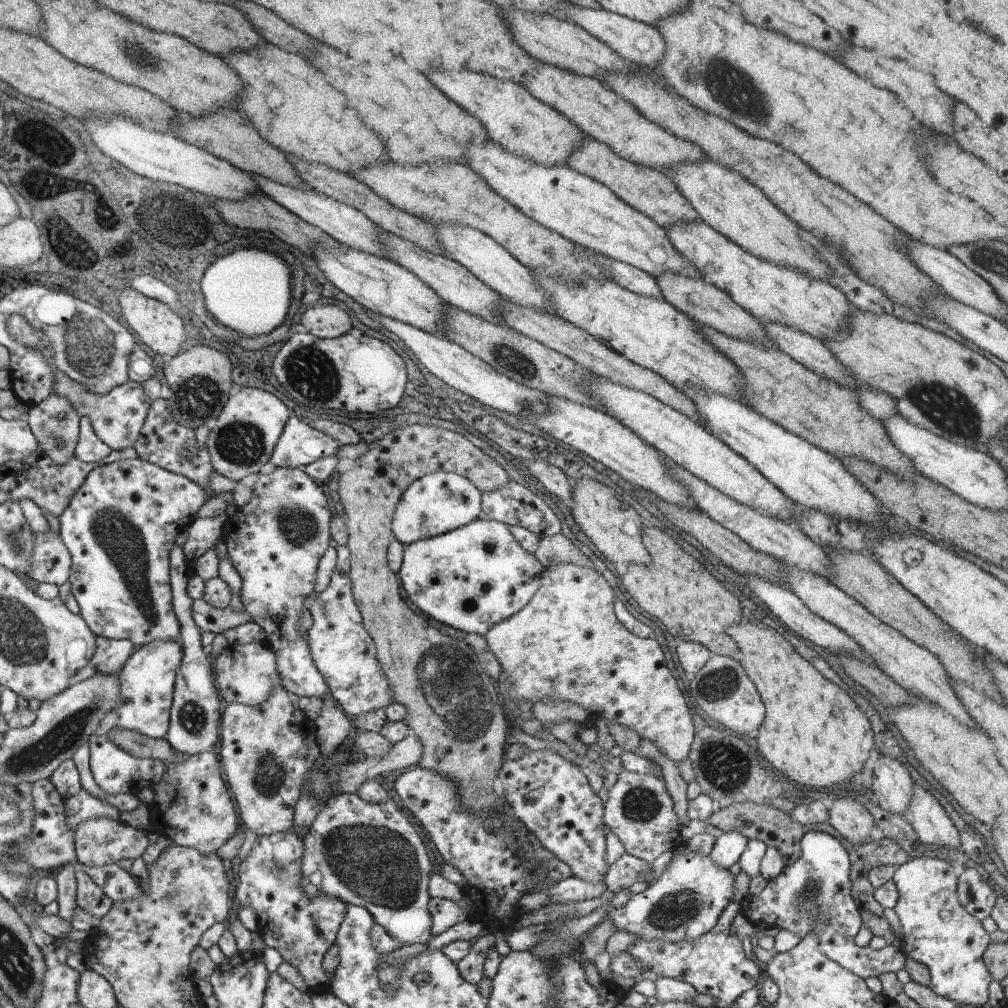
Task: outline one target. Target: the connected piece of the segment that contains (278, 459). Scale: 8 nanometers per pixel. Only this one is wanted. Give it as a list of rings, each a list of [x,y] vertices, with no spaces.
[[[292,416],[283,428],[280,448],[276,448],[276,456],[272,456],[272,464],[298,468],[322,457],[335,455],[339,448],[340,444],[334,438],[315,429],[311,422]]]

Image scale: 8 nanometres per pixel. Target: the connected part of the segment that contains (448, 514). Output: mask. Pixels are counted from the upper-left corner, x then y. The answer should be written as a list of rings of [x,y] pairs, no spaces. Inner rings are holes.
[[[436,471],[416,479],[412,488],[407,489],[408,492],[403,492],[404,504],[400,504],[400,512],[396,512],[396,524],[392,524],[397,540],[405,546],[443,535],[482,517],[480,488],[459,474]]]

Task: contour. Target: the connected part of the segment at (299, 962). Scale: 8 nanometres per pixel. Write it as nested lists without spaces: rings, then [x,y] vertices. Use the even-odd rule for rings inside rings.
[[[289,829],[271,835],[262,835],[238,868],[236,898],[239,906],[250,906],[258,917],[258,933],[265,942],[278,950],[284,961],[300,972],[311,993],[320,992],[331,985],[332,975],[323,968],[327,951],[335,944],[339,928],[347,916],[349,906],[336,896],[308,896],[304,892],[304,844],[303,833]]]

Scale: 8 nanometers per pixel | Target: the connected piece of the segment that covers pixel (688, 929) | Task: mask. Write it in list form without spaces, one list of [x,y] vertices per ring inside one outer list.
[[[686,848],[673,856],[658,880],[651,883],[644,892],[633,894],[622,908],[614,908],[612,904],[607,905],[606,917],[612,920],[616,929],[632,933],[638,939],[665,940],[671,943],[694,940],[710,932],[719,922],[720,915],[732,903],[734,884],[735,878],[729,869],[720,868],[710,856]]]

